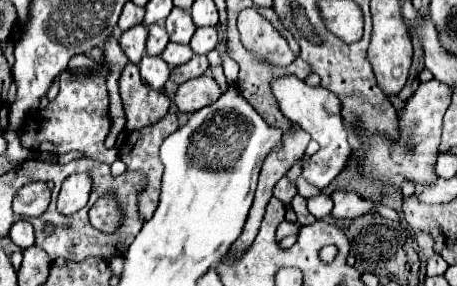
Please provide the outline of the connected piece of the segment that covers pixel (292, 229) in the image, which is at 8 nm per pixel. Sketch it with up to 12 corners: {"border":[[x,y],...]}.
{"border":[[284,220],[277,228],[279,243],[287,235],[297,235],[301,225]]}

